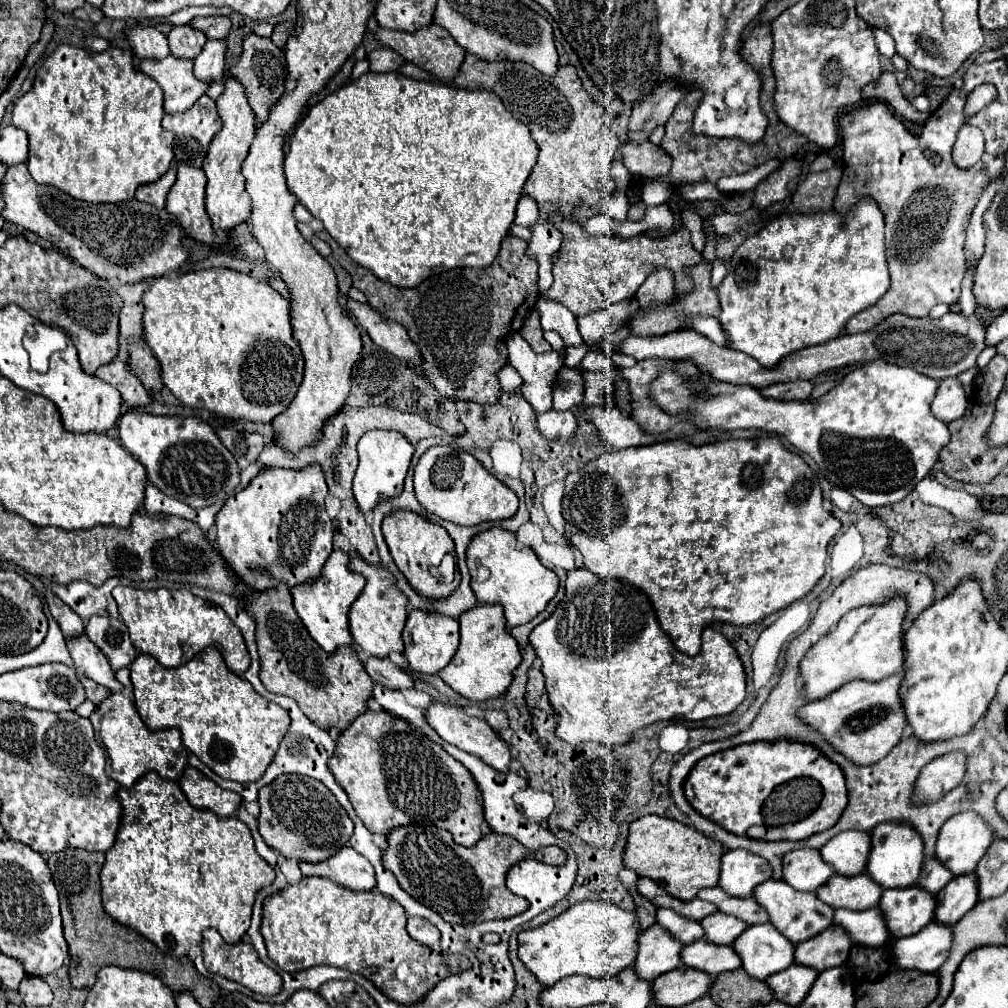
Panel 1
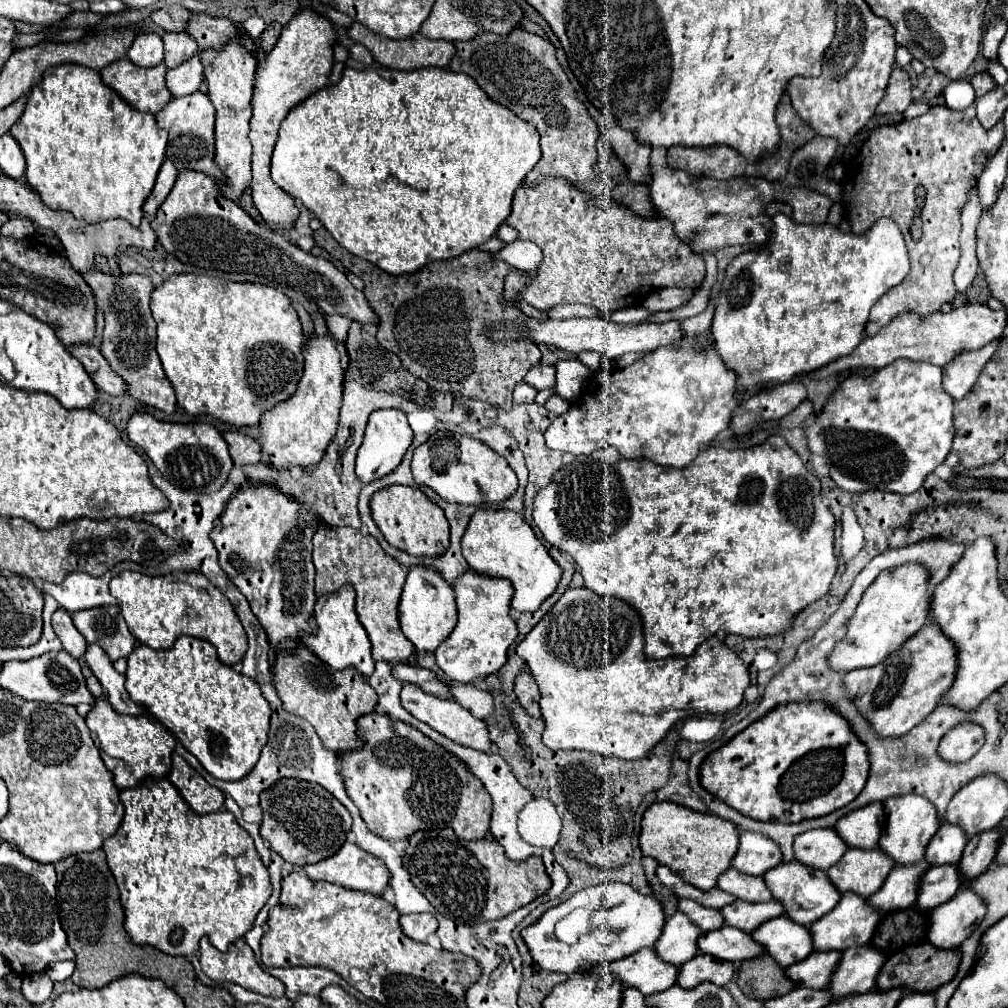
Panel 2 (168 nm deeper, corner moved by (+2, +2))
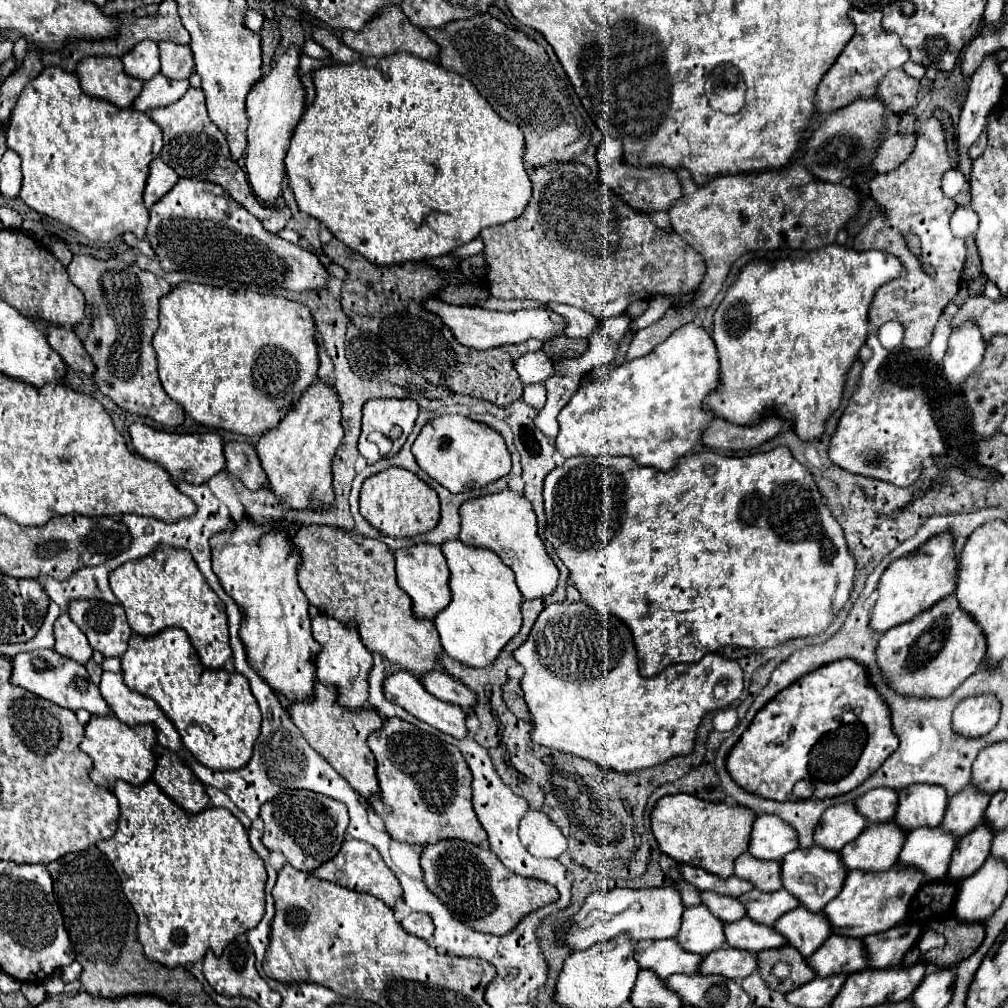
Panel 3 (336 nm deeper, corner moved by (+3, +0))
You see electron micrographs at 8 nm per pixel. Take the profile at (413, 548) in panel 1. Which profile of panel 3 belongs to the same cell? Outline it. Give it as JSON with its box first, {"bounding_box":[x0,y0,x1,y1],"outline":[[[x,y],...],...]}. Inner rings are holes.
{"bounding_box":[361,467,439,537],"outline":[[[403,467],[383,469],[363,481],[361,487],[361,515],[383,535],[409,537],[425,533],[437,525],[439,499],[433,487],[419,479],[413,471]]]}

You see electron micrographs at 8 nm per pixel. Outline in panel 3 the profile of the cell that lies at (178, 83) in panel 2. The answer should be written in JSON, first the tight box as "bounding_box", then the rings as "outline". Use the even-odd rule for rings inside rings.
{"bounding_box":[133,73,189,113],"outline":[[[157,73],[153,79],[143,83],[139,97],[133,101],[133,109],[141,113],[149,113],[151,109],[165,107],[175,103],[189,89],[189,79],[185,81],[169,81]]]}

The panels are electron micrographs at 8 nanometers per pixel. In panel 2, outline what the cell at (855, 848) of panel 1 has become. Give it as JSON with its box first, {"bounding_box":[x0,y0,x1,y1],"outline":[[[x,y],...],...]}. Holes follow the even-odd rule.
{"bounding_box":[834,803,882,849],"outline":[[[872,803],[860,811],[852,811],[836,823],[834,831],[840,835],[846,847],[874,849],[882,831],[882,803]]]}

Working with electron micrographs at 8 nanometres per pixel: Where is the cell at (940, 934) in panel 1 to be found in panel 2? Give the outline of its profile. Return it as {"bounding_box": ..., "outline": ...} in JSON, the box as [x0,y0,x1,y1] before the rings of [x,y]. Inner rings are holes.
{"bounding_box":[926,887,984,951],"outline":[[[962,887],[950,901],[930,911],[926,941],[944,951],[960,947],[978,921],[982,921],[984,911],[984,903],[974,895],[972,887]]]}

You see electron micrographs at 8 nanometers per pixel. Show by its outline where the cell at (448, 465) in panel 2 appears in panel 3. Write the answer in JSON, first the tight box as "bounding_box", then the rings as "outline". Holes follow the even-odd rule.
{"bounding_box":[413,415,511,493],"outline":[[[441,415],[431,419],[417,435],[413,455],[419,467],[451,493],[463,493],[471,485],[483,487],[511,471],[505,439],[493,427],[463,415]]]}

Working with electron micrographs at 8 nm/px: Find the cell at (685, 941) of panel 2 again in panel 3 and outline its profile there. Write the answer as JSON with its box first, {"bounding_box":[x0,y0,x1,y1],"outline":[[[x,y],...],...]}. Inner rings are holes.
{"bounding_box":[677,905,725,953],"outline":[[[707,905],[687,907],[681,933],[677,939],[681,945],[693,953],[711,953],[721,947],[725,947],[725,933],[723,933],[723,921],[715,917]]]}

